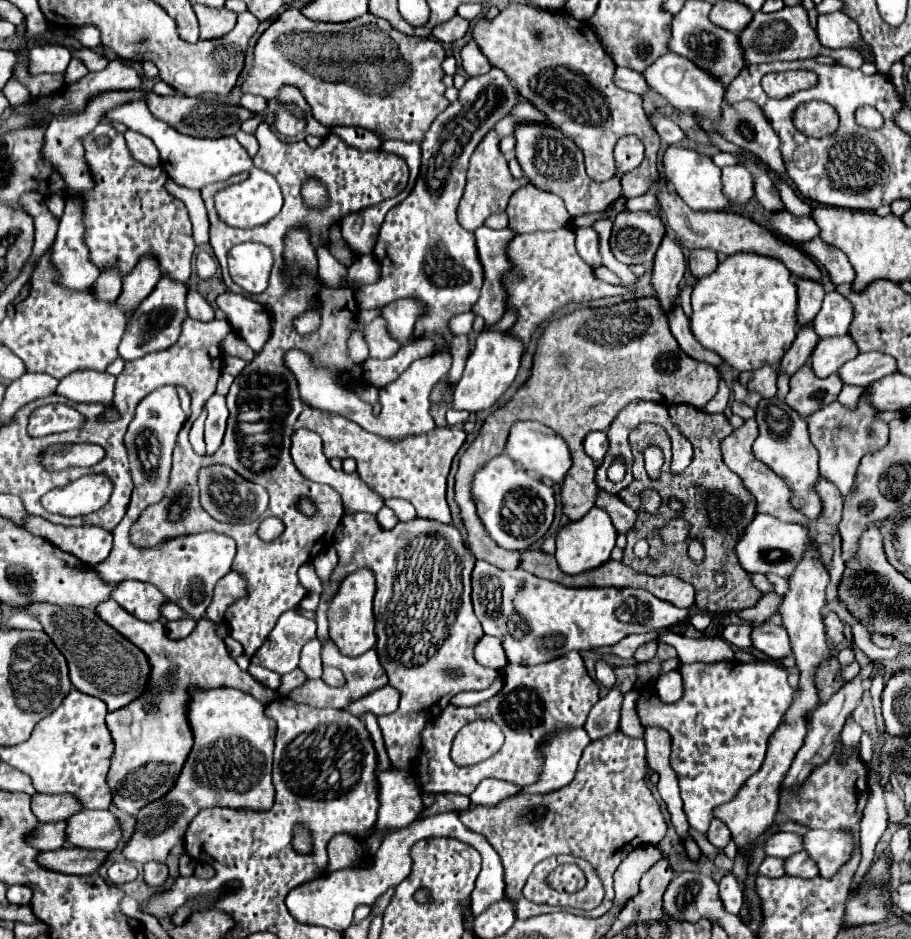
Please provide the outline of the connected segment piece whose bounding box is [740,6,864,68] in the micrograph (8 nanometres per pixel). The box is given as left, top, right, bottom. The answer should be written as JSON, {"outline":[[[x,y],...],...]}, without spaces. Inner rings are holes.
{"outline":[[[802,6],[796,8],[782,8],[774,14],[756,12],[752,22],[746,26],[744,32],[740,32],[740,44],[746,54],[748,64],[762,64],[762,62],[774,62],[774,60],[804,60],[804,58],[816,58],[820,54],[832,56],[838,64],[844,64],[848,68],[860,68],[864,58],[850,48],[842,50],[830,50],[820,44],[816,30],[808,22],[808,14]]]}

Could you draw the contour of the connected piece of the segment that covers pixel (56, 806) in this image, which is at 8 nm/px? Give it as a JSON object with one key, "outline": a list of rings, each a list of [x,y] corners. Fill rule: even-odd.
{"outline":[[[36,794],[32,796],[32,812],[36,814],[36,818],[40,822],[60,822],[60,820],[68,820],[72,814],[80,812],[82,806],[80,806],[80,800],[74,800],[72,794]]]}

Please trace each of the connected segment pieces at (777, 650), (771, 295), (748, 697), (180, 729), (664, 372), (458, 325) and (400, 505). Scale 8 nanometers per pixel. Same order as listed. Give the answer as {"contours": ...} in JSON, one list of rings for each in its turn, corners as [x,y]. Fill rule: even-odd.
{"contours":[[[[762,622],[752,628],[752,642],[754,648],[766,654],[772,660],[784,660],[792,654],[792,646],[788,640],[788,632],[784,626],[774,622]]],[[[732,254],[726,260],[718,264],[718,268],[698,280],[698,284],[692,290],[692,334],[696,340],[708,348],[720,354],[720,358],[736,368],[738,372],[744,370],[756,370],[760,366],[772,366],[778,373],[777,386],[780,392],[777,392],[777,398],[784,398],[788,394],[788,376],[780,373],[780,360],[784,352],[790,348],[798,334],[798,318],[796,318],[796,308],[798,308],[798,294],[796,294],[796,284],[788,268],[776,260],[768,258],[762,254]]],[[[670,658],[662,664],[660,674],[678,670],[684,678],[684,696],[674,704],[664,704],[654,688],[640,690],[640,698],[636,704],[636,712],[640,724],[652,724],[664,728],[672,736],[672,768],[680,780],[680,794],[684,800],[684,812],[688,824],[698,832],[706,832],[712,820],[712,810],[738,792],[738,788],[762,766],[766,744],[776,728],[784,722],[784,714],[790,708],[794,696],[788,684],[788,672],[770,660],[758,658],[756,662],[716,662],[716,664],[690,664],[680,666],[678,658]]],[[[104,600],[104,604],[98,604],[96,614],[132,644],[136,644],[150,662],[146,692],[140,694],[134,704],[126,704],[124,708],[118,708],[106,716],[108,730],[116,746],[108,772],[112,802],[128,814],[138,814],[140,808],[172,790],[172,784],[176,784],[176,776],[180,776],[188,752],[192,750],[194,740],[188,724],[188,702],[192,698],[190,688],[210,690],[230,686],[254,696],[262,704],[270,704],[276,698],[276,692],[262,686],[248,672],[238,668],[238,664],[230,658],[224,640],[220,640],[216,634],[218,624],[212,624],[208,618],[200,618],[188,638],[168,640],[162,622],[136,620],[114,600]]],[[[640,298],[640,300],[628,300],[610,308],[600,308],[600,310],[590,310],[590,308],[578,308],[572,314],[554,320],[548,324],[544,330],[536,354],[534,354],[534,366],[532,366],[532,378],[526,382],[524,388],[520,388],[514,398],[504,406],[492,412],[486,422],[480,428],[480,434],[476,440],[470,444],[470,448],[462,454],[460,458],[460,468],[456,474],[456,486],[454,486],[454,500],[460,506],[460,516],[464,522],[464,528],[468,532],[466,536],[466,546],[478,560],[486,560],[502,570],[526,570],[532,572],[538,578],[554,580],[564,586],[632,586],[632,588],[644,588],[652,592],[656,598],[666,600],[678,608],[690,608],[694,604],[694,588],[688,582],[682,582],[680,578],[674,576],[648,576],[640,574],[632,568],[628,568],[622,562],[610,560],[602,568],[594,568],[590,572],[582,572],[576,576],[568,576],[560,570],[556,558],[552,554],[540,552],[540,550],[504,550],[500,548],[484,530],[482,520],[476,514],[476,504],[472,500],[472,476],[494,456],[504,452],[508,434],[512,424],[520,420],[538,420],[544,426],[550,426],[556,434],[560,434],[566,440],[566,430],[574,430],[570,434],[570,452],[572,452],[572,468],[568,472],[568,478],[562,484],[562,504],[564,504],[564,514],[570,520],[580,520],[584,514],[588,514],[590,508],[596,506],[596,496],[598,496],[598,486],[596,486],[596,462],[584,452],[584,436],[588,430],[608,430],[610,424],[614,422],[616,414],[628,406],[632,400],[652,400],[660,402],[664,406],[674,406],[674,404],[690,404],[690,406],[704,406],[716,392],[718,392],[718,382],[720,374],[718,370],[712,368],[712,364],[692,360],[686,352],[680,352],[680,346],[676,338],[672,336],[668,328],[668,318],[656,298]]],[[[464,312],[463,314],[456,315],[449,321],[449,329],[454,336],[460,334],[466,334],[468,340],[470,340],[470,352],[474,350],[474,342],[476,342],[476,336],[472,330],[472,324],[475,318],[473,312]]],[[[390,498],[386,500],[386,506],[392,508],[396,512],[396,516],[402,520],[402,522],[408,522],[408,520],[414,520],[416,518],[416,510],[410,502],[406,500],[400,500],[400,498]]]]}

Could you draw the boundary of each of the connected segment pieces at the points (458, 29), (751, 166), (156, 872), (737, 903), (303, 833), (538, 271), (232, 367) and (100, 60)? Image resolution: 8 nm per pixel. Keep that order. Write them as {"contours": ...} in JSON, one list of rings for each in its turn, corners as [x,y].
{"contours":[[[[456,14],[456,16],[452,16],[452,20],[448,20],[444,24],[438,24],[432,30],[432,36],[440,42],[454,42],[454,40],[462,38],[468,28],[470,28],[470,20],[464,20]]],[[[738,156],[742,160],[742,164],[752,172],[754,176],[754,190],[756,190],[756,198],[758,202],[764,206],[764,210],[768,212],[778,212],[778,210],[784,210],[784,204],[780,200],[780,194],[776,190],[776,186],[772,184],[772,180],[768,178],[766,170],[760,168],[756,162],[752,162],[750,158],[746,156]]],[[[148,862],[144,864],[144,882],[148,886],[162,886],[168,878],[168,868],[158,862]]],[[[726,874],[720,882],[720,898],[724,902],[724,906],[728,908],[728,912],[738,914],[742,908],[742,888],[736,882],[736,878],[732,874]]],[[[299,825],[293,830],[292,846],[300,854],[310,854],[312,852],[312,834],[308,828]]],[[[562,228],[556,232],[532,232],[532,234],[520,234],[516,236],[516,240],[512,240],[512,244],[508,244],[508,260],[512,262],[512,272],[502,276],[502,286],[506,288],[506,310],[514,308],[518,312],[514,326],[508,330],[510,336],[516,336],[526,348],[530,344],[530,338],[534,334],[534,330],[546,322],[558,308],[566,306],[568,302],[590,302],[596,298],[604,298],[604,296],[618,296],[618,294],[628,294],[632,292],[628,286],[610,286],[606,282],[602,282],[596,274],[594,268],[588,266],[576,252],[574,246],[576,234],[572,228]]],[[[226,356],[226,358],[224,358],[224,366],[222,366],[222,370],[224,370],[224,372],[230,372],[230,374],[240,374],[244,366],[246,366],[246,362],[244,362],[242,358]]],[[[82,47],[72,53],[73,57],[80,58],[90,72],[98,72],[103,70],[109,60],[101,54],[98,54],[93,49]]]]}

